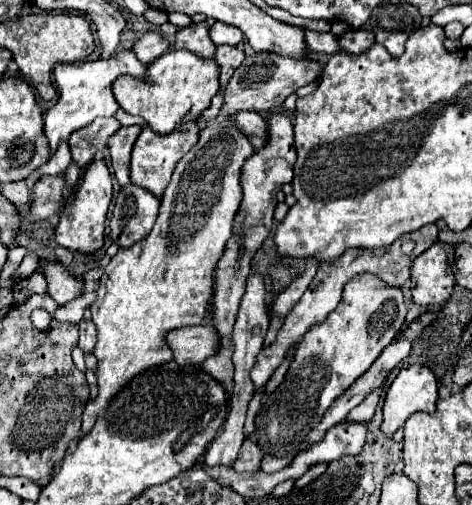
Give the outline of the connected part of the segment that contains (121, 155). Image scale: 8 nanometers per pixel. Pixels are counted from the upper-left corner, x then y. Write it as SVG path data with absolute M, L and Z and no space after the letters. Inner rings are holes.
M131 125L131 127L121 127L115 135L109 137L107 147L109 147L109 155L111 155L111 167L115 171L115 177L119 181L121 187L129 185L129 157L131 157L131 149L135 139L141 133L141 125Z

